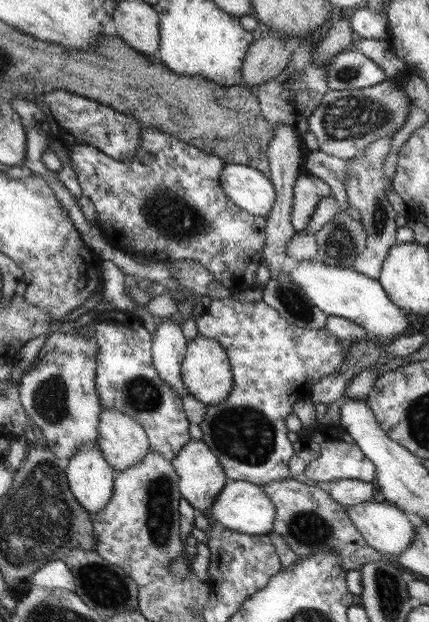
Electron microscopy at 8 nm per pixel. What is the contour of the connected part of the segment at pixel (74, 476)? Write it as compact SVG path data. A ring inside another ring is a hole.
M95 443L82 446L65 462L69 488L76 501L91 516L101 512L111 500L117 473Z

